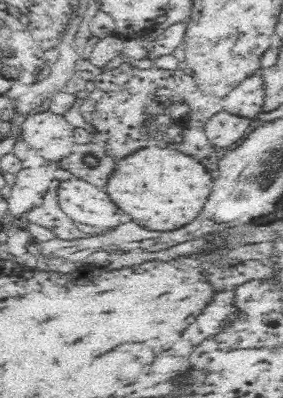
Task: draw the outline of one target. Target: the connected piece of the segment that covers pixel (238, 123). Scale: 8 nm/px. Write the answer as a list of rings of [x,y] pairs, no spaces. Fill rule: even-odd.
[[[223,110],[206,121],[205,131],[216,150],[222,153],[241,142],[254,124],[248,118]]]

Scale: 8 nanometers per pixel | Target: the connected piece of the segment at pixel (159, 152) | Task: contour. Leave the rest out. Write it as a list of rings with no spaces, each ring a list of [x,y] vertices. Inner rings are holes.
[[[164,140],[116,159],[115,170],[105,189],[125,213],[126,220],[136,221],[148,230],[166,232],[184,226],[198,215],[208,200],[208,192],[217,194],[213,179],[202,164],[194,162],[194,157],[178,152]]]

